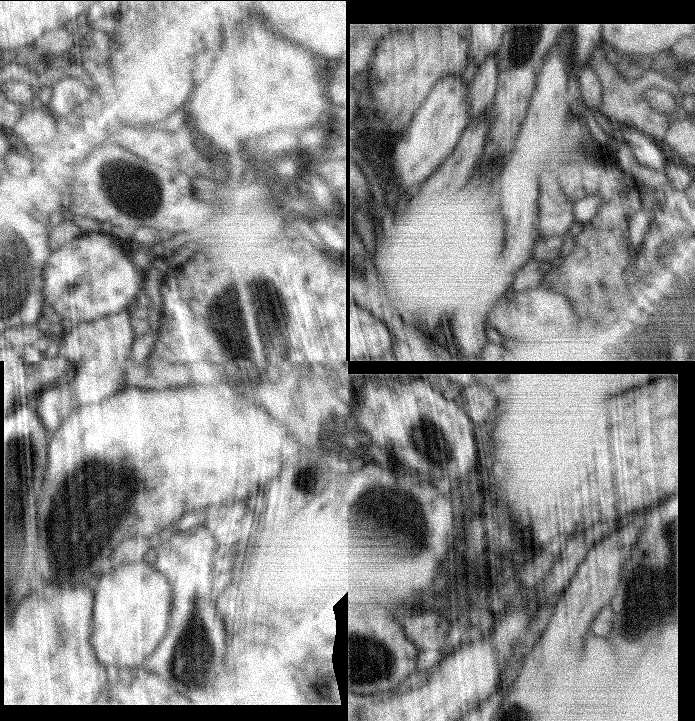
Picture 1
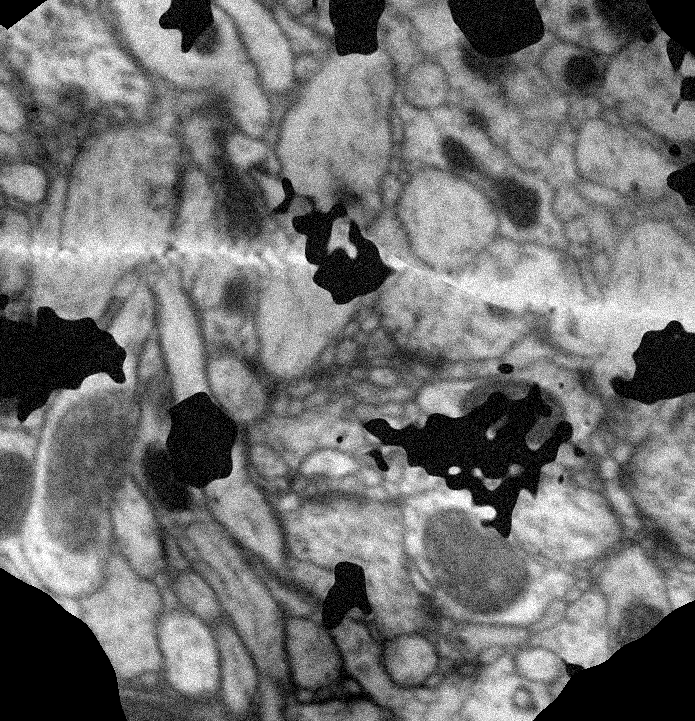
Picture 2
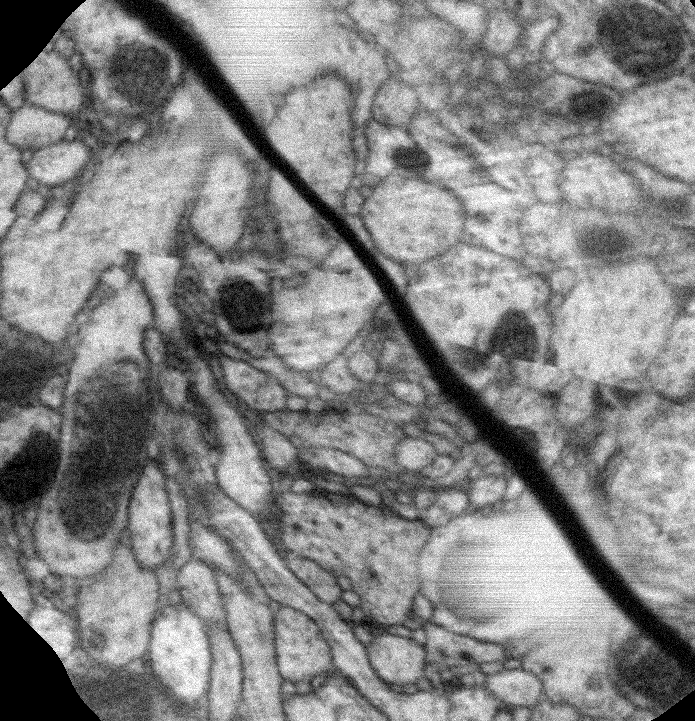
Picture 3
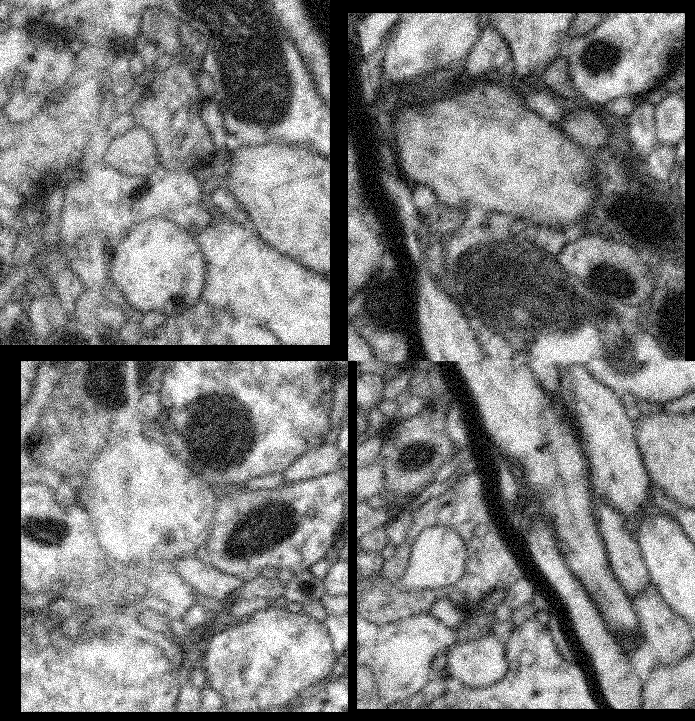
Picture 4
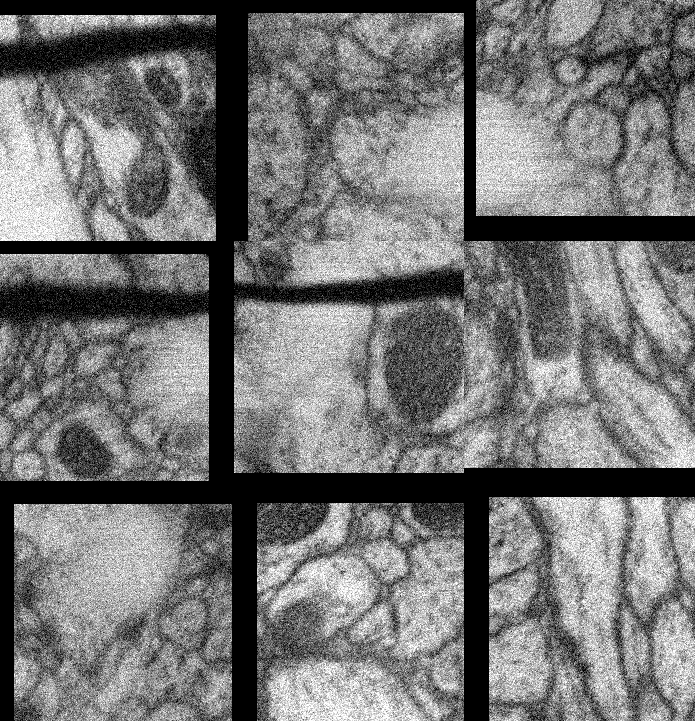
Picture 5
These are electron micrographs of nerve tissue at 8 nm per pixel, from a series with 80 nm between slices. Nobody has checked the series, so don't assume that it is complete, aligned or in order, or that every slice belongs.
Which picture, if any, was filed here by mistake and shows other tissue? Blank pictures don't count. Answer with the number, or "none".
none

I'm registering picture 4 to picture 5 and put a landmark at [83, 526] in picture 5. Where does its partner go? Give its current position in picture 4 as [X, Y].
[9, 80]

